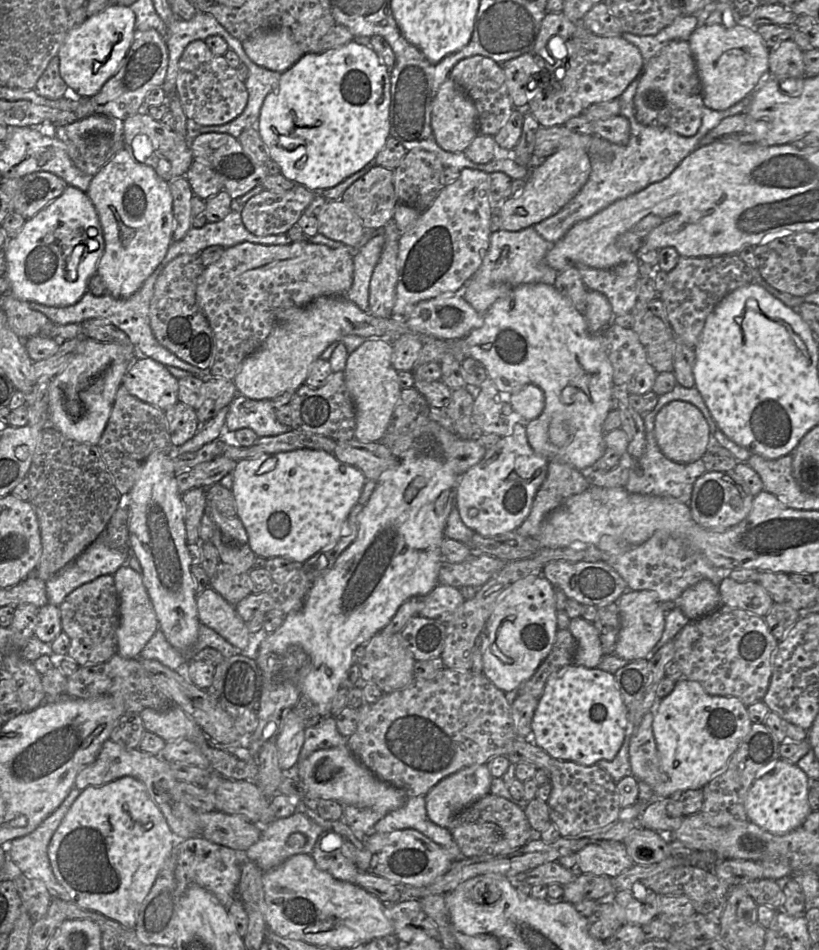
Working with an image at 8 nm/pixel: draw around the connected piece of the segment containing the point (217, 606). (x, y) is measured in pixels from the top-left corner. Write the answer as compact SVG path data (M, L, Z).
M210 587L197 595L196 603L198 618L202 624L239 649L244 651L248 648L251 634L233 605Z

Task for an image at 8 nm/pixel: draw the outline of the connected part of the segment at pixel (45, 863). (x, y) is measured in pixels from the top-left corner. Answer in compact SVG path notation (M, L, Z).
M75 787L71 789L62 804L49 815L33 832L20 838L11 840L8 844L8 858L12 860L20 872L28 878L38 879L44 882L51 895L63 900L70 901L66 889L56 879L48 857L48 845L50 840L62 822L73 802L78 798L81 791Z

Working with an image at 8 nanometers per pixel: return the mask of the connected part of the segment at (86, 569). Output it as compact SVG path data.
M97 539L46 583L48 603L59 606L79 586L102 575L113 575L126 564L130 549L112 548Z

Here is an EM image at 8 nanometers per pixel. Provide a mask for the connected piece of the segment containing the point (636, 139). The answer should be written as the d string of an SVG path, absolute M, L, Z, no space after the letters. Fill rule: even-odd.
M639 77L634 79L619 97L620 114L630 124L630 138L627 145L612 144L612 158L591 157L592 171L588 182L579 194L573 198L560 212L533 226L546 241L552 244L562 239L578 222L586 220L603 211L614 202L633 195L649 185L668 177L682 160L692 153L701 139L722 120L730 116L744 113L750 106L753 93L739 103L722 111L703 106L701 126L691 137L681 136L664 127L645 126L639 123L634 114L634 96Z

